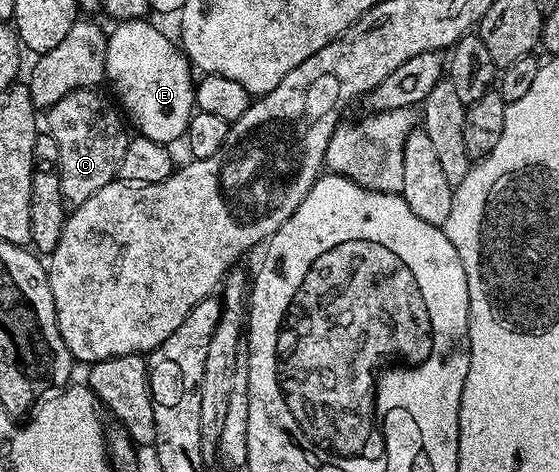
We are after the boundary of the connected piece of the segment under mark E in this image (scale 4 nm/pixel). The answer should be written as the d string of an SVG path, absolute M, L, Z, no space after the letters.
M146 18L124 19L116 22L115 28L110 28L107 37L107 73L105 79L108 84L111 82L111 87L115 90L116 95L114 98L121 104L126 118L132 124L135 122L139 126L137 128L138 134L149 137L149 141L172 145L171 143L177 142L178 139L180 142L186 136L187 126L196 110L196 80L191 79L193 68L187 56L177 46L176 40L174 38L171 40L165 32L158 31L153 24L147 22Z

